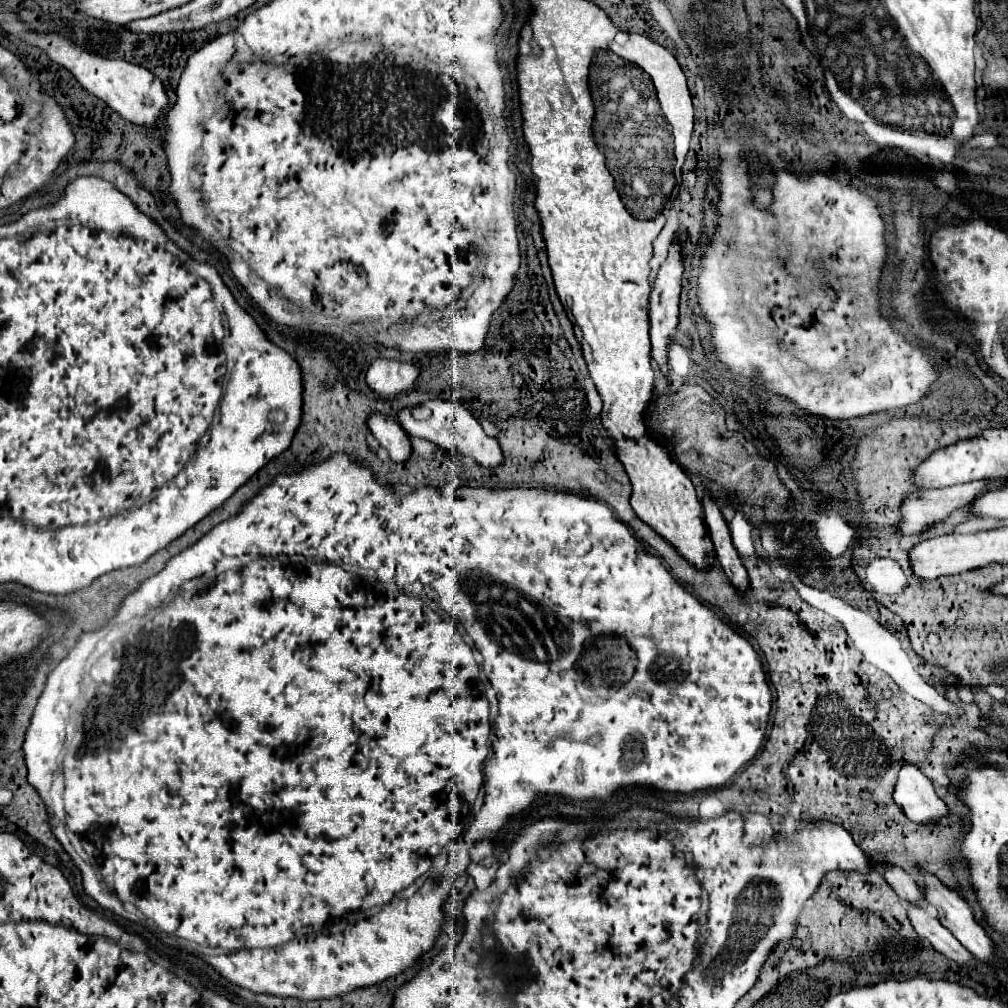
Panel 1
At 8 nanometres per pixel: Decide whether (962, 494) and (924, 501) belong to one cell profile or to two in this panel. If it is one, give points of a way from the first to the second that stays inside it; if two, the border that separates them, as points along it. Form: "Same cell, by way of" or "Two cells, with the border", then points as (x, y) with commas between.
Same cell, by way of (943, 502)

